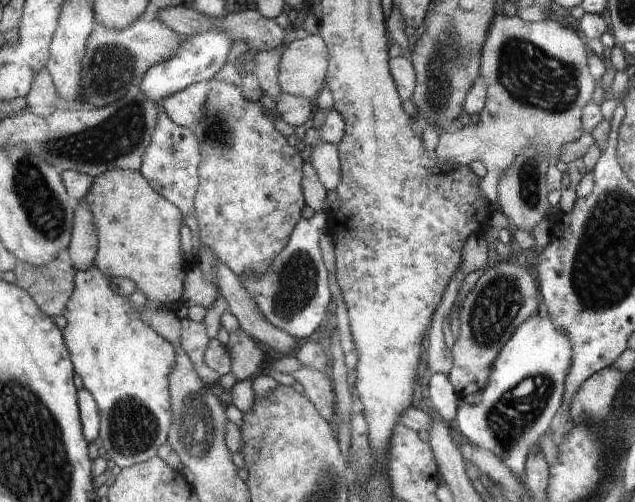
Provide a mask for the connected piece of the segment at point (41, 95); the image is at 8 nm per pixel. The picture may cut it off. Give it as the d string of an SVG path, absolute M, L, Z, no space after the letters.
M45 66L34 76L29 94L24 100L25 106L37 116L49 116L56 109L53 102L57 95L54 82Z

